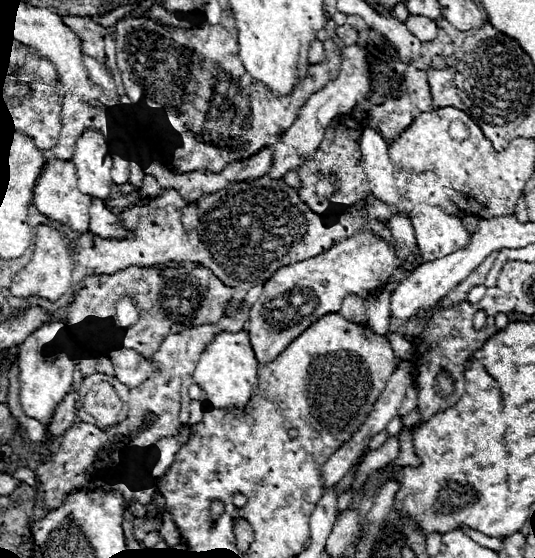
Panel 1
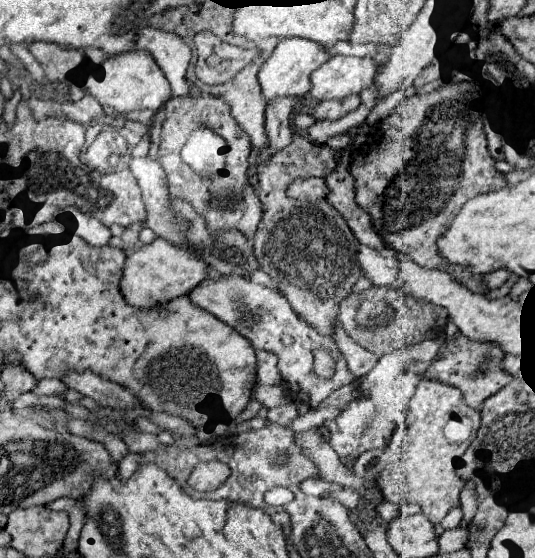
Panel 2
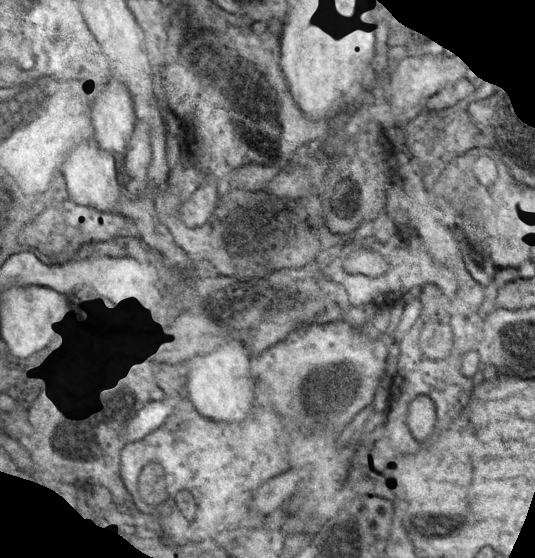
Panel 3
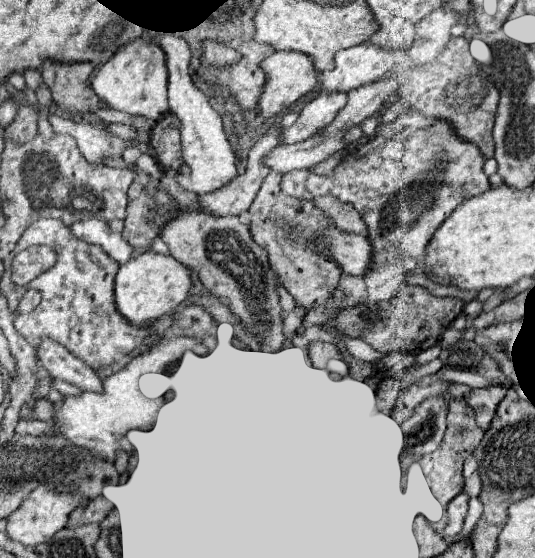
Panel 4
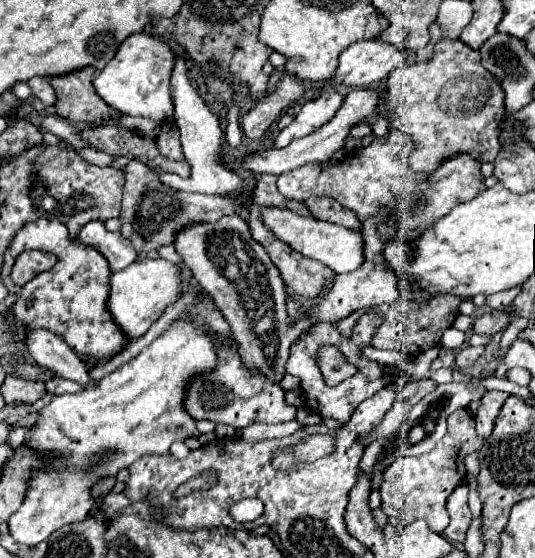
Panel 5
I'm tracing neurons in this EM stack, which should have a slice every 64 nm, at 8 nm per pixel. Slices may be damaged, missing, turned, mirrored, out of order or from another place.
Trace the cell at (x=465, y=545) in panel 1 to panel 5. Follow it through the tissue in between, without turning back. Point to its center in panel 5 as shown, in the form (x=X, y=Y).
(x=138, y=410)

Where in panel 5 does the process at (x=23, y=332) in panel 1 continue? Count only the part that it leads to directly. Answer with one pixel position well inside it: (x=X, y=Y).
(x=201, y=138)

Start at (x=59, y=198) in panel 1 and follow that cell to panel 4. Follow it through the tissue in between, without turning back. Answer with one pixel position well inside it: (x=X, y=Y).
(x=289, y=75)

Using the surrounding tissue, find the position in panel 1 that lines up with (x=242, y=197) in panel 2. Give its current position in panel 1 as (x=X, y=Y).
(x=182, y=284)

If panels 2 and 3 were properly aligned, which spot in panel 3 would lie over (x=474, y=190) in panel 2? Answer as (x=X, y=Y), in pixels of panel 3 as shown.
(x=274, y=54)

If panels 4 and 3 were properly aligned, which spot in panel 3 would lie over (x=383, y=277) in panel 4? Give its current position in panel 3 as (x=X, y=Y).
(x=315, y=173)

